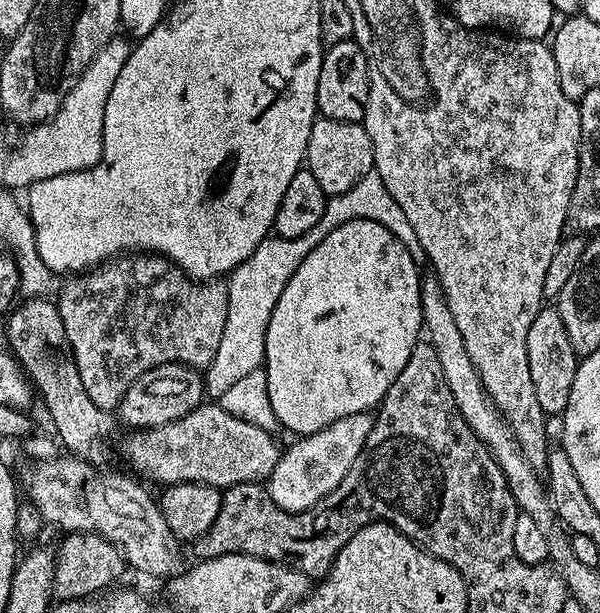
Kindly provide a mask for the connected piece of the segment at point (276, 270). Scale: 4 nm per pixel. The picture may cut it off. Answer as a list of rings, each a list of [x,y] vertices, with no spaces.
[[[373,170],[367,172],[350,190],[337,196],[329,196],[324,201],[324,213],[318,222],[306,234],[298,238],[282,238],[275,234],[268,235],[264,241],[246,258],[246,262],[239,264],[227,277],[228,309],[226,310],[226,330],[222,330],[222,342],[218,342],[218,354],[214,354],[214,362],[209,364],[203,373],[204,387],[207,395],[212,398],[222,398],[234,382],[244,378],[254,369],[264,363],[266,350],[266,326],[270,326],[270,314],[274,314],[274,306],[278,306],[278,298],[282,298],[282,290],[286,290],[286,282],[302,266],[302,258],[330,234],[330,230],[338,230],[346,222],[355,220],[369,220],[378,222],[378,226],[386,226],[406,250],[416,254],[420,252],[418,234],[410,226],[402,206],[394,202],[390,190],[386,190],[386,182]]]

